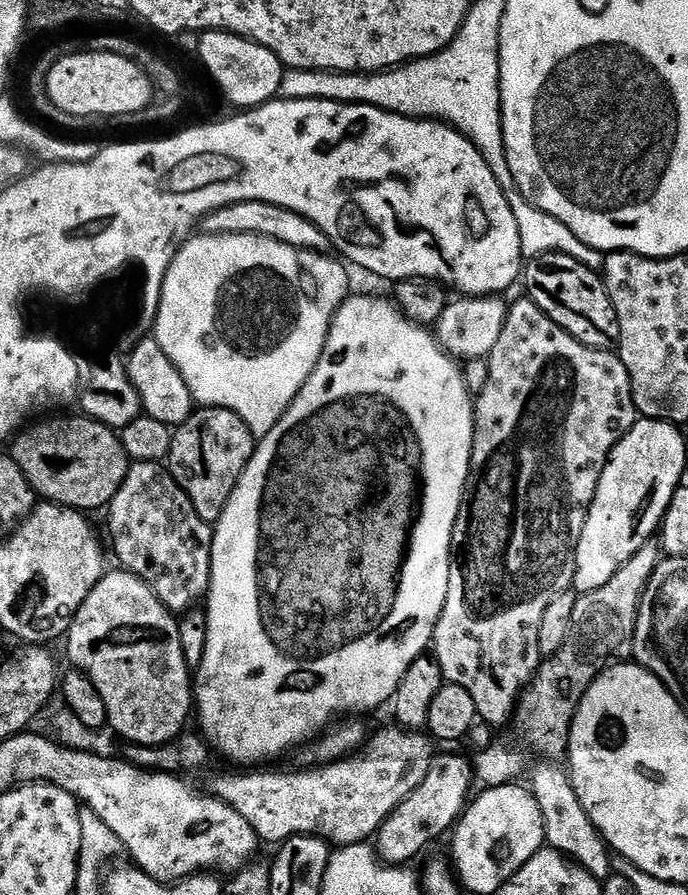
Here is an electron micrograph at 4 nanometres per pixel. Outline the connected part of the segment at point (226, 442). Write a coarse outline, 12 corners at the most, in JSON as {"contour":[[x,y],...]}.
{"contour":[[225,408],[175,429],[166,467],[220,519],[257,441]]}

